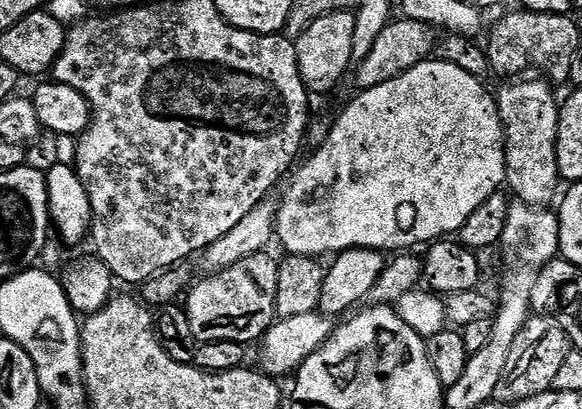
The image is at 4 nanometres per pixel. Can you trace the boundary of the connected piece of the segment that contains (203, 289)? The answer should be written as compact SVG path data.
M265 251L250 255L233 266L213 272L212 277L205 281L197 280L187 290L186 308L190 319L190 331L194 331L197 342L205 341L236 341L247 346L248 341L259 342L268 328L277 320L276 304L278 303L278 271L280 261L271 257L271 252Z

